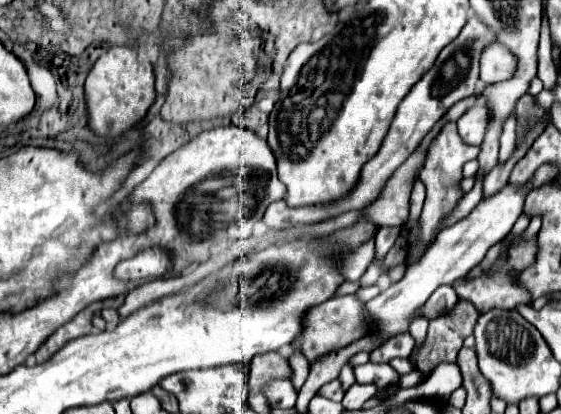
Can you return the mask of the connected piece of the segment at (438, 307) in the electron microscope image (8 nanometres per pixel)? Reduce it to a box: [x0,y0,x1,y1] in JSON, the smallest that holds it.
[419,285,459,319]

